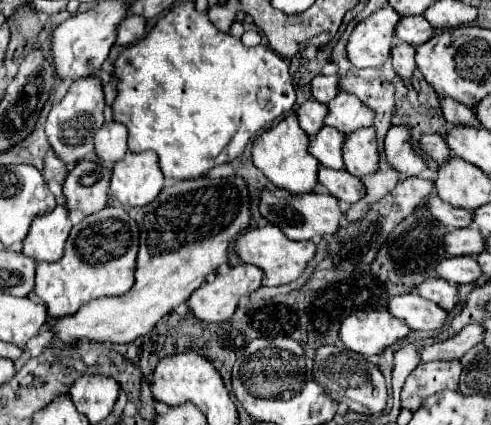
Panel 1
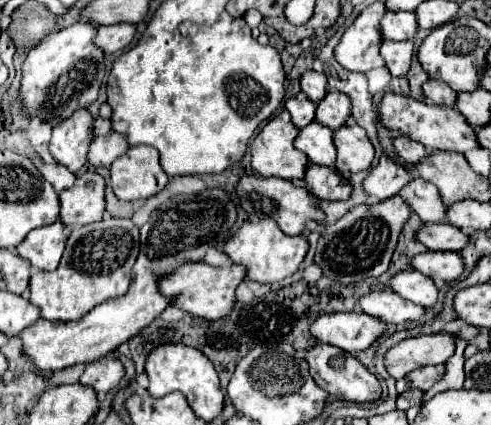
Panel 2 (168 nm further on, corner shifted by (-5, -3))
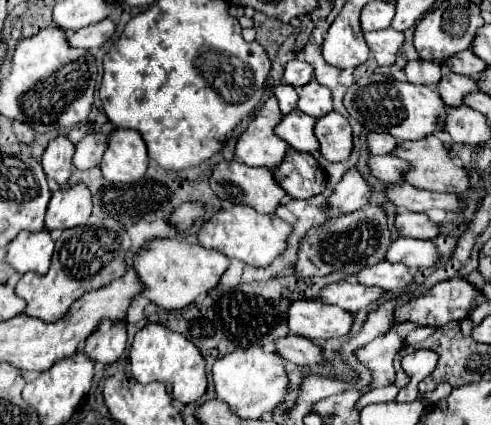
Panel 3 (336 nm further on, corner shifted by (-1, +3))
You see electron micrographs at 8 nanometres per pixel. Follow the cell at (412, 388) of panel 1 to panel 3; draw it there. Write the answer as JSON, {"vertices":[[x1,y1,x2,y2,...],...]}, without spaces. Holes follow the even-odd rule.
{"vertices":[[411,381,407,387,403,387,401,391,399,391,399,395,397,395,397,403,411,403,411,401,415,401,419,397,419,391,417,391,417,383,415,381]]}

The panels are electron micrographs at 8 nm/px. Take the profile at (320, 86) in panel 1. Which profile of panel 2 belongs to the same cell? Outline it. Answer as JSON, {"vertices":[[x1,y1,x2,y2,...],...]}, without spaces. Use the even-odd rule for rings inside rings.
{"vertices":[[305,71,303,77,301,77,301,89,303,89,303,93,313,103,319,103,327,95,327,79,325,79,325,73]]}

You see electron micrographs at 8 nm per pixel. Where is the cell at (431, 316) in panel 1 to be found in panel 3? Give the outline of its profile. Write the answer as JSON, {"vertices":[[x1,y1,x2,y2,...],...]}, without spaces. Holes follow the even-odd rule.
{"vertices":[[331,283,327,287,321,289,319,299,327,305,337,305,345,311,359,311,363,307,373,305,375,301,379,301,383,297,383,291,377,287,365,287,359,283]]}

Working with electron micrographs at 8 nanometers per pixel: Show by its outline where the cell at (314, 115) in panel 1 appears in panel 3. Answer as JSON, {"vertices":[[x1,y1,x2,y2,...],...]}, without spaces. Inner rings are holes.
{"vertices":[[277,85,273,87,273,93,279,101,279,109,283,115,291,113,297,107,297,89,291,85]]}

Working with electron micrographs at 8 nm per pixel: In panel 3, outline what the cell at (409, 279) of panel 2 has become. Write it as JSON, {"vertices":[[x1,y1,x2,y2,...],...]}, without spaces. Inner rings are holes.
{"vertices":[[381,261,377,265,361,269,357,273,357,281,361,285,373,285,381,287,385,291,403,291,411,283,411,273,405,269,405,265,393,265,389,261]]}

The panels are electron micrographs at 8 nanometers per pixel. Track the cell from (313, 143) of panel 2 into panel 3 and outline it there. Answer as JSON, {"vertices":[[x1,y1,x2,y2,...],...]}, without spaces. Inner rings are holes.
{"vertices":[[295,109,293,113,285,115,275,125,275,131,295,151,305,151,305,153,311,153,311,155,317,157,319,155,319,143,317,143,317,137,313,133,313,125,315,125,313,117]]}

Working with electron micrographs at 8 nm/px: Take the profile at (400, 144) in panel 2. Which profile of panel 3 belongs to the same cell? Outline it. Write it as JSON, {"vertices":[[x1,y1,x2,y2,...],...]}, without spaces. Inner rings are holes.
{"vertices":[[369,133,367,135,367,147,373,155,387,155,395,149,397,139,389,133]]}

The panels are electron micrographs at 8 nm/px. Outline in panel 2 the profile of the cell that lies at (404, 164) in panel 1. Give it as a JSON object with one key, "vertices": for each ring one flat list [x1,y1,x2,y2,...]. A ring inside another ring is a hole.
{"vertices":[[383,155,379,159,379,165,367,175,363,185,371,199,383,201,397,195,413,179,415,175,407,167,397,163,397,159,393,159,391,155]]}

